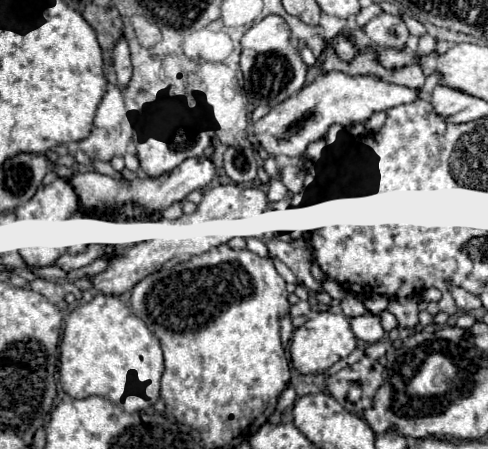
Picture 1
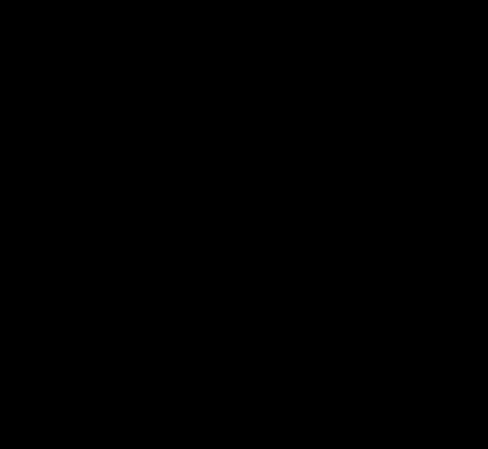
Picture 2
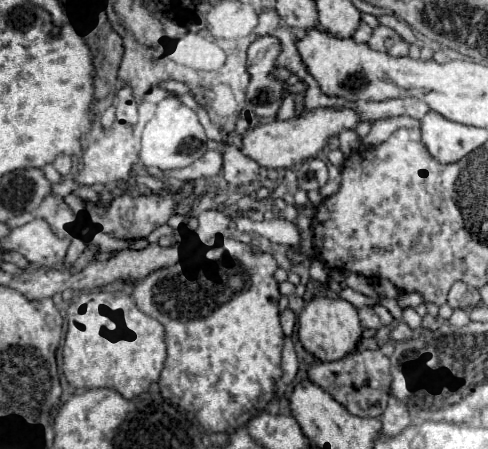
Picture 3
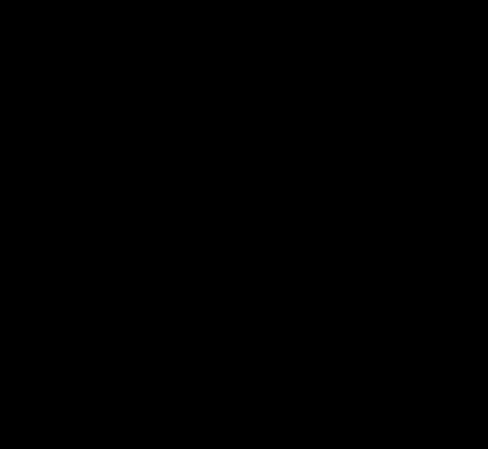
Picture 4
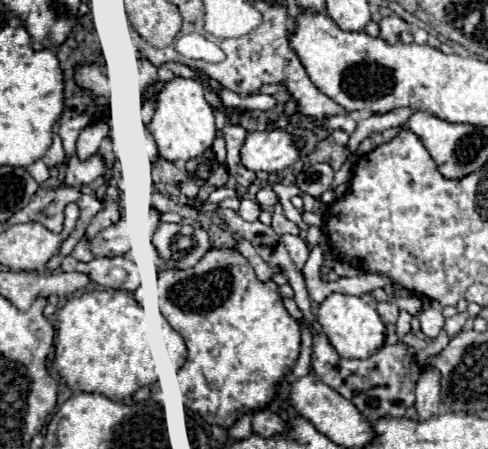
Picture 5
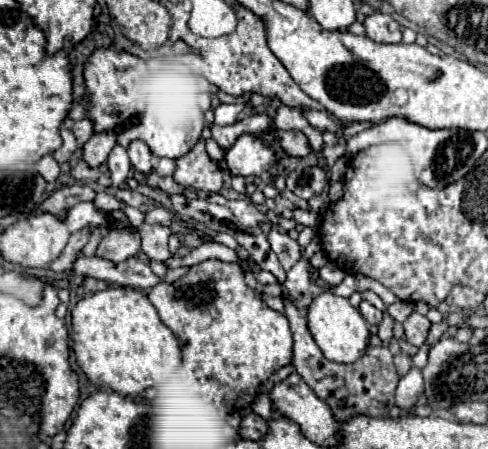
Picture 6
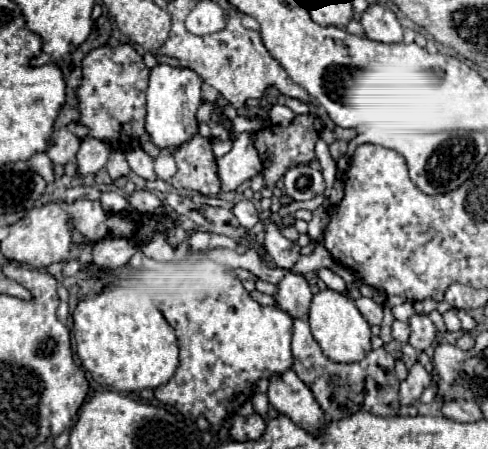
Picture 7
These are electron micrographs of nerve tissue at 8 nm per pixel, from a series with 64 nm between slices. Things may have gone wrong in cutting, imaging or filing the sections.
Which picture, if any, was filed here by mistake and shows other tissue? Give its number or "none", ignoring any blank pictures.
none

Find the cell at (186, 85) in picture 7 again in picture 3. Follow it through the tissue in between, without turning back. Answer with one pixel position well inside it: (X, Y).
(174, 139)

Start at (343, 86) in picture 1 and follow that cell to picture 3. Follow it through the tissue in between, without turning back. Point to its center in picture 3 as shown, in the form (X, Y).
(283, 143)

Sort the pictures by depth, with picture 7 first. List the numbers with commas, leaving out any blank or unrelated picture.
7, 6, 5, 3, 1

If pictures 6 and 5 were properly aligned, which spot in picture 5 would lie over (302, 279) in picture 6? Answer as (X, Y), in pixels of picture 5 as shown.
(314, 277)

